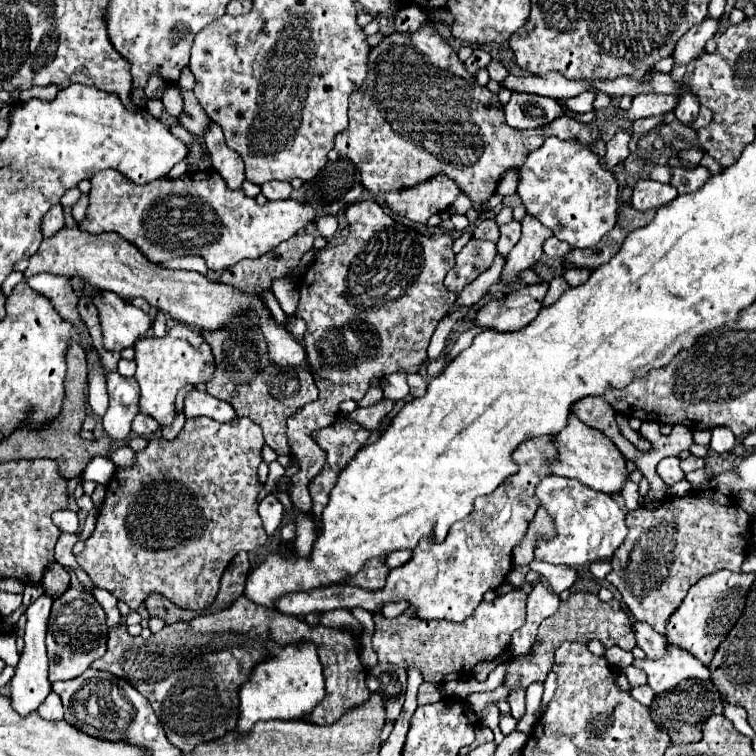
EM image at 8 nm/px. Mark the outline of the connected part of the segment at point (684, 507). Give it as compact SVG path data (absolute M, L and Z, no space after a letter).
M718 490L696 492L682 498L666 498L654 510L640 506L626 514L626 524L628 536L622 542L620 550L616 550L616 554L612 556L612 572L606 576L606 580L618 588L636 622L646 622L660 634L664 634L670 614L682 604L690 586L694 586L700 578L722 568L740 572L752 540L752 518L744 510L740 510L738 502L732 496L726 496Z

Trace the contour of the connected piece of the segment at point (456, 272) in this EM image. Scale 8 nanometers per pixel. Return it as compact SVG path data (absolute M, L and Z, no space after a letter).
M472 238L460 254L456 254L456 264L448 272L444 284L452 292L464 290L478 274L482 274L494 260L496 256L496 244L494 242L484 242Z

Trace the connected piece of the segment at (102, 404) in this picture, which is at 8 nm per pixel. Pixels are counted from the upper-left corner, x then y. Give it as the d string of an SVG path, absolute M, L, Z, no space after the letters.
M88 370L88 403L96 416L104 416L108 408L106 382L98 370Z

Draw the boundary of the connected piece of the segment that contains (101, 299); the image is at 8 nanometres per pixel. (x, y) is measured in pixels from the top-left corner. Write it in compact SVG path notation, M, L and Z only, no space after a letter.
M102 290L94 298L94 306L100 318L104 350L122 352L124 348L134 346L140 336L146 336L148 328L152 326L152 320L146 312L124 302L120 296L108 290Z

